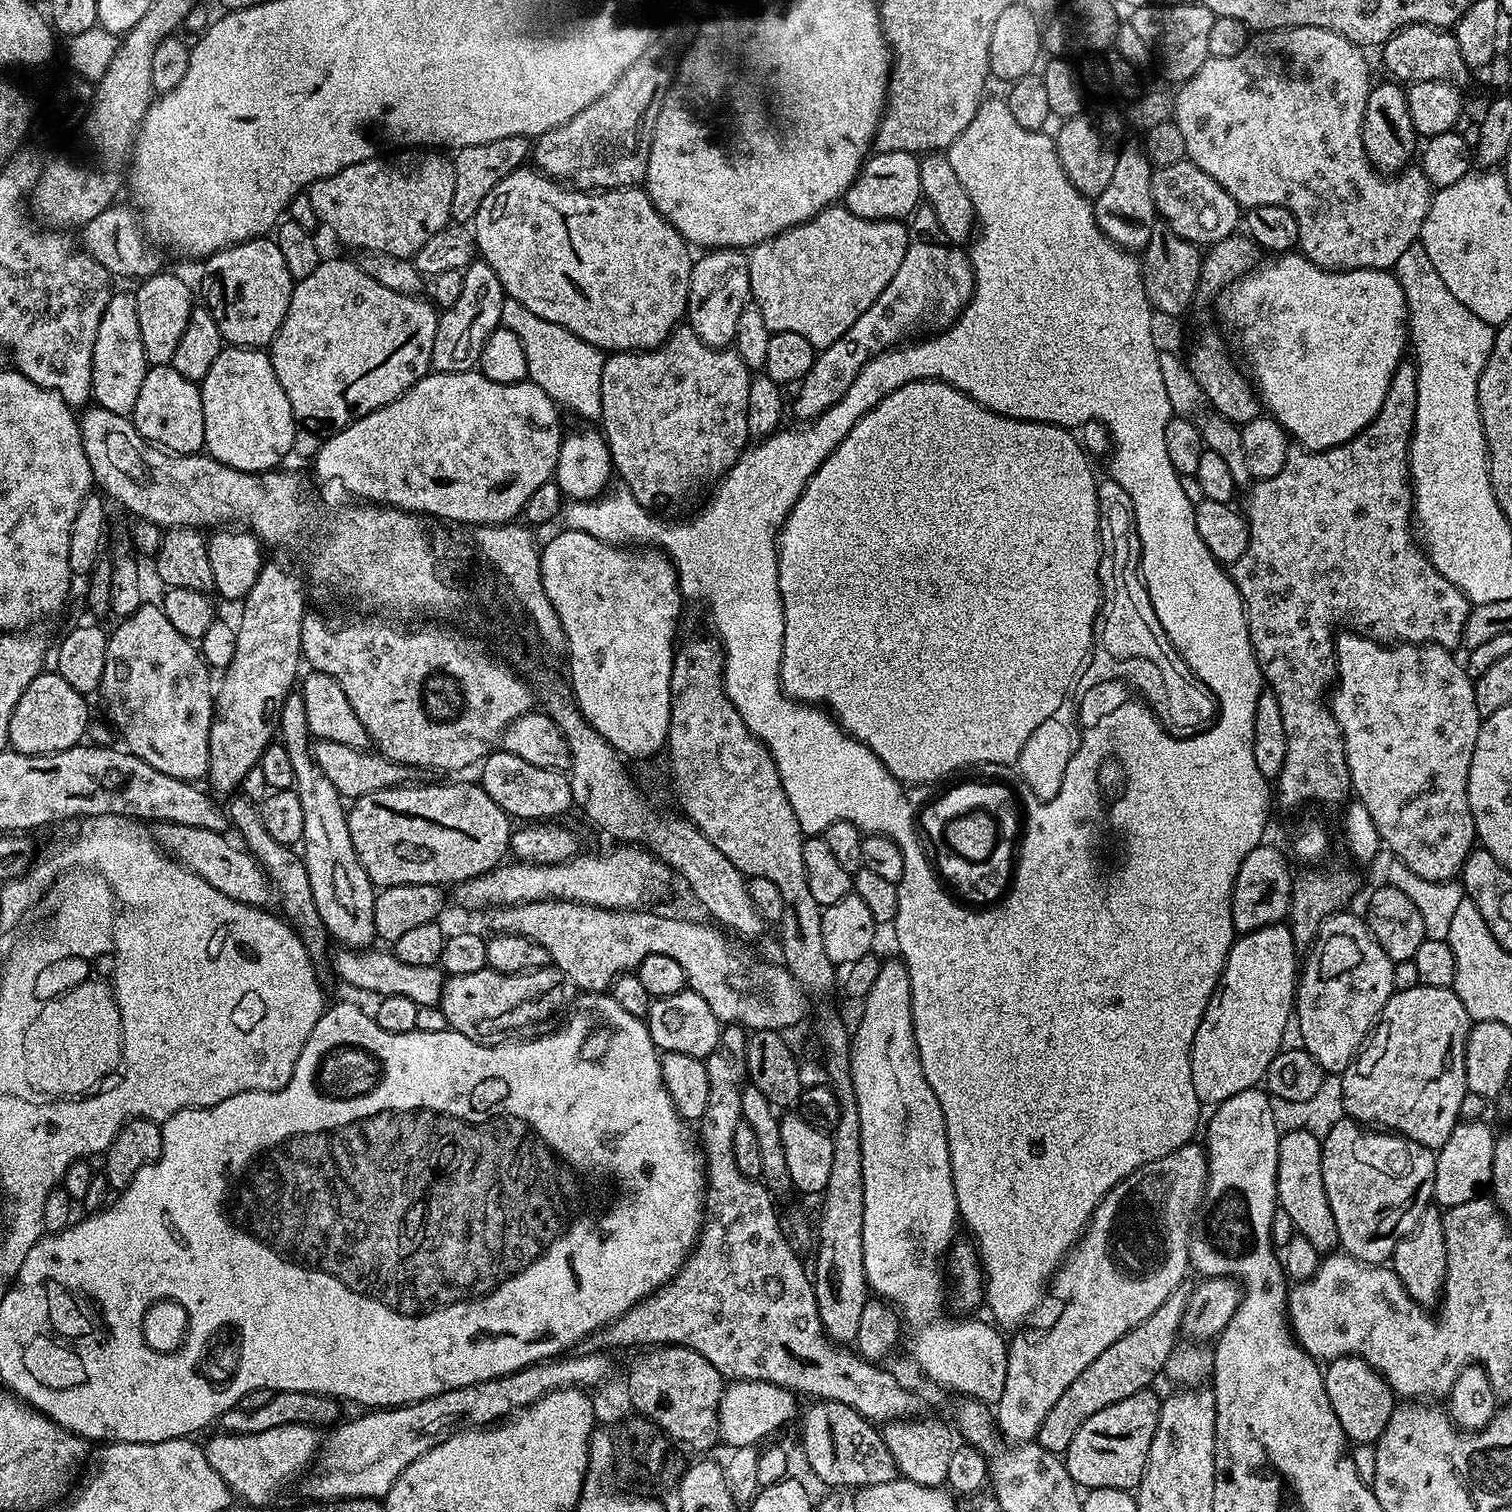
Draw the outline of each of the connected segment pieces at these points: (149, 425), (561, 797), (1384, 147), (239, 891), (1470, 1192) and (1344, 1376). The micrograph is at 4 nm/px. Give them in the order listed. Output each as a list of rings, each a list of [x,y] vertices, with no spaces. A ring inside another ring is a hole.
[[[171,364],[151,365],[142,378],[142,390],[138,390],[138,402],[130,417],[143,440],[171,452],[174,456],[191,456],[204,448],[204,419],[202,398],[197,381],[182,378]]]
[[[493,750],[484,757],[478,771],[480,787],[486,790],[486,794],[490,794],[490,798],[494,798],[494,802],[498,802],[498,806],[508,817],[517,821],[552,822],[560,818],[567,808],[573,807],[572,787],[565,773],[553,768],[534,766],[523,758],[518,758],[518,754]]]
[[[1373,83],[1366,102],[1366,114],[1362,118],[1362,146],[1372,167],[1381,174],[1403,172],[1418,152],[1416,127],[1408,109],[1408,93],[1399,83],[1389,83]]]
[[[153,823],[150,828],[152,839],[161,852],[186,866],[194,874],[206,878],[214,890],[226,894],[226,898],[234,898],[243,904],[251,904],[253,908],[263,909],[268,899],[273,899],[274,889],[264,872],[264,867],[256,857],[243,847],[231,844],[225,833],[214,830],[202,830],[200,826],[182,826],[181,824]]]
[[[1482,1122],[1457,1123],[1447,1142],[1437,1151],[1433,1199],[1442,1208],[1468,1202],[1485,1189],[1492,1178],[1495,1133]]]
[[[1343,1356],[1331,1361],[1323,1373],[1326,1398],[1330,1398],[1338,1426],[1342,1426],[1353,1445],[1375,1444],[1382,1430],[1386,1430],[1386,1422],[1390,1422],[1390,1414],[1398,1403],[1392,1388],[1361,1356]]]

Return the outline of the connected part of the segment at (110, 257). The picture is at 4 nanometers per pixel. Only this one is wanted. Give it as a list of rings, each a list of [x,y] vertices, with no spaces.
[[[113,206],[102,210],[98,218],[90,218],[90,222],[86,222],[83,228],[79,229],[79,243],[83,251],[87,252],[90,258],[94,258],[94,262],[101,264],[106,271],[111,272],[113,277],[154,276],[165,267],[164,260],[160,257],[161,249],[148,239],[141,217],[131,207],[128,208]]]

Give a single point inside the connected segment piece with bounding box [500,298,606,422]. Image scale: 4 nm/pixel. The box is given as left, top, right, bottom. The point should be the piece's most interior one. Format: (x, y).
(570, 370)

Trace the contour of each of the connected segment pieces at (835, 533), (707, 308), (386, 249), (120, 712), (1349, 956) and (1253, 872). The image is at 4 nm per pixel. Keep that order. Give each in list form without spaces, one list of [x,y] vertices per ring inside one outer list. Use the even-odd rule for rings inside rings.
[[[915,380],[906,386],[898,386],[894,394],[886,394],[886,398],[882,398],[882,402],[874,406],[874,410],[870,410],[865,416],[858,418],[858,422],[854,422],[854,430],[850,430],[850,434],[842,438],[842,442],[833,450],[830,458],[826,458],[826,462],[818,466],[818,470],[802,490],[798,502],[794,502],[790,514],[784,520],[783,528],[780,529],[776,561],[778,588],[784,607],[780,687],[784,689],[785,696],[801,704],[823,706],[827,709],[849,736],[867,746],[883,762],[886,770],[890,770],[892,777],[905,786],[928,784],[931,780],[940,780],[948,775],[951,777],[973,766],[1015,765],[1022,752],[1024,737],[1028,736],[1028,732],[1034,732],[1036,727],[1040,726],[1040,720],[1048,716],[1056,705],[1060,705],[1060,698],[1068,686],[1068,681],[1076,672],[1076,665],[1080,664],[1081,657],[1084,657],[1085,649],[1088,649],[1092,616],[1096,611],[1097,583],[1100,580],[1100,515],[1096,493],[1098,476],[1092,473],[1091,462],[1093,463],[1084,445],[1069,429],[1058,424],[1039,424],[1037,420],[1015,420],[1013,416],[992,412],[989,408],[983,408],[973,396],[941,380]]]
[[[717,248],[703,253],[692,265],[686,324],[711,348],[726,348],[735,341],[738,314],[750,303],[748,258],[734,248]]]
[[[400,150],[395,154],[388,154],[385,160],[373,158],[366,162],[358,162],[354,166],[346,166],[346,170],[338,170],[338,174],[315,180],[313,184],[308,185],[306,191],[310,202],[314,206],[319,223],[321,225],[329,224],[332,227],[333,234],[342,243],[349,244],[352,248],[360,248],[361,253],[381,252],[382,254],[394,254],[398,258],[415,257],[416,252],[422,250],[422,246],[426,246],[426,242],[430,242],[430,238],[434,238],[434,234],[438,234],[438,230],[442,230],[452,220],[450,202],[454,202],[454,166],[449,157],[446,158],[440,155],[444,154],[436,150]]]
[[[143,603],[134,614],[123,617],[117,624],[120,625],[111,629],[108,638],[106,666],[98,689],[109,722],[120,731],[123,747],[142,758],[142,762],[150,762],[154,770],[170,774],[170,778],[203,781],[210,766],[210,726],[214,711],[214,676],[208,663],[193,641],[174,630],[159,603]]]
[[[1352,910],[1335,912],[1330,919],[1320,925],[1308,961],[1303,961],[1302,971],[1298,976],[1296,986],[1296,1002],[1294,1005],[1294,1024],[1300,1027],[1300,1040],[1305,1052],[1309,1052],[1323,1068],[1325,1073],[1342,1074],[1352,1061],[1356,1059],[1364,1047],[1374,1025],[1380,1019],[1380,1012],[1392,997],[1392,966],[1394,961],[1384,951],[1382,946],[1372,936],[1367,923],[1360,920]]]
[[[1262,842],[1243,859],[1235,876],[1232,891],[1231,918],[1239,935],[1265,928],[1268,925],[1281,923],[1291,907],[1293,873],[1286,864],[1281,852],[1274,846]]]

